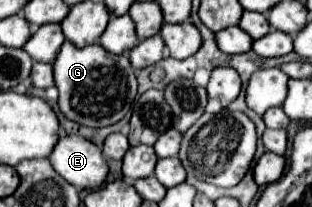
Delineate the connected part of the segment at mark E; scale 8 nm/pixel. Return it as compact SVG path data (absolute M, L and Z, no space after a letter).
M63 135L49 161L67 183L79 189L99 189L109 173L101 149L79 135Z

